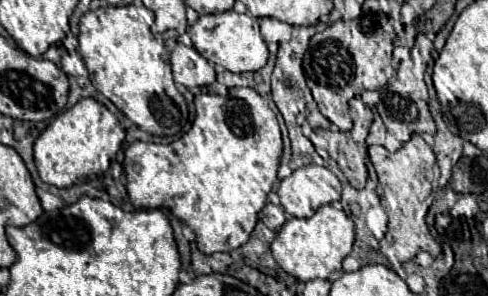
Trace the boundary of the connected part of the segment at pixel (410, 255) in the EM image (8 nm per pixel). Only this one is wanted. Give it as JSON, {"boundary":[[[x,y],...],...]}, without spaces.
{"boundary":[[[412,135],[412,139],[404,143],[402,149],[398,149],[396,153],[386,151],[382,145],[372,145],[368,153],[383,189],[381,199],[388,215],[388,231],[380,241],[380,252],[387,258],[390,267],[394,270],[402,267],[416,257],[418,251],[428,251],[432,257],[438,257],[442,253],[442,247],[430,235],[424,219],[432,203],[430,195],[436,165],[436,155],[432,147],[420,135]]]}

